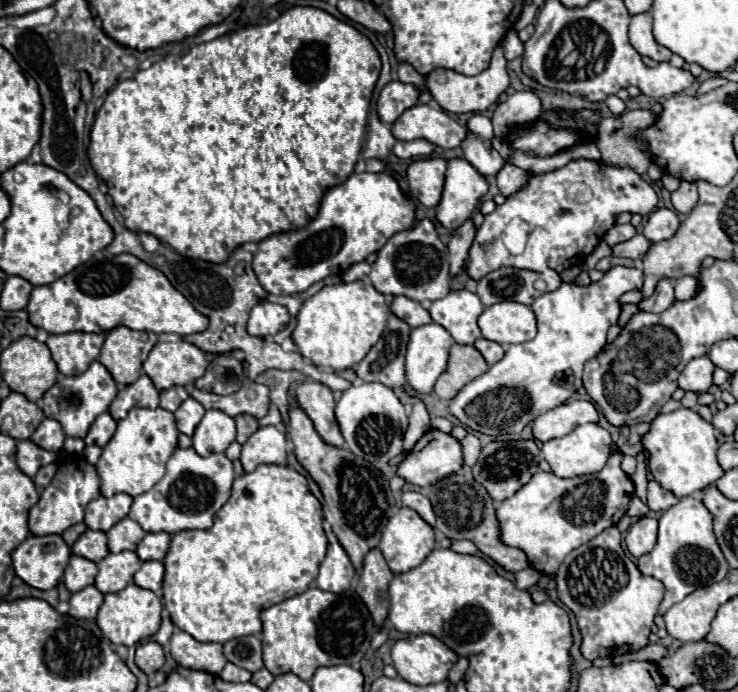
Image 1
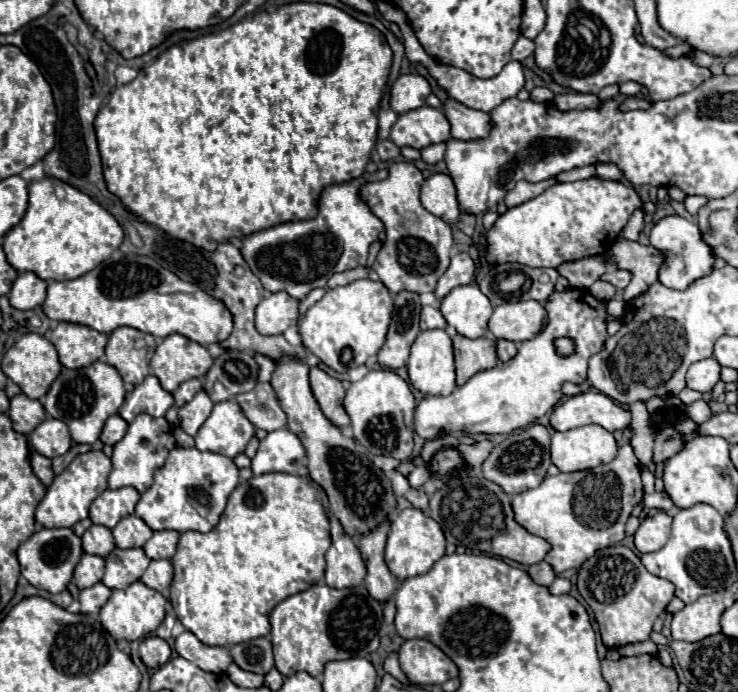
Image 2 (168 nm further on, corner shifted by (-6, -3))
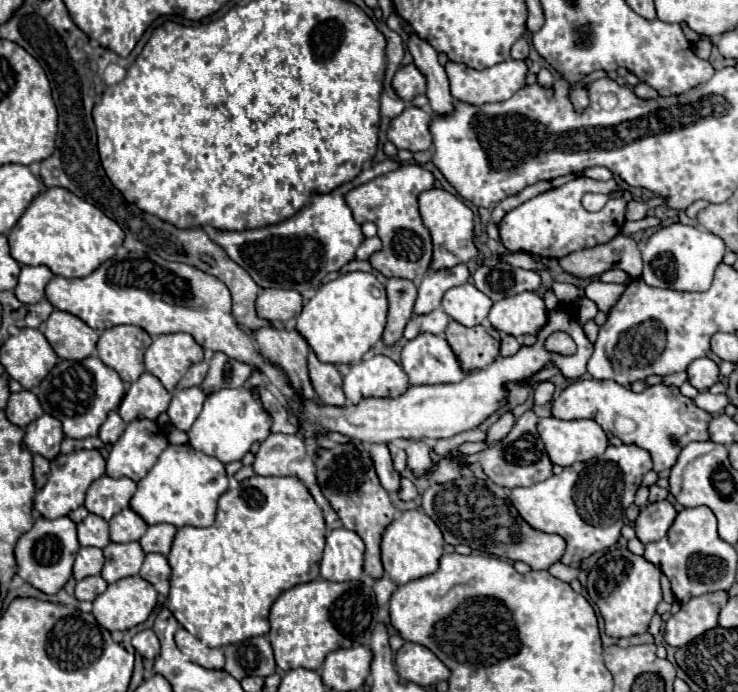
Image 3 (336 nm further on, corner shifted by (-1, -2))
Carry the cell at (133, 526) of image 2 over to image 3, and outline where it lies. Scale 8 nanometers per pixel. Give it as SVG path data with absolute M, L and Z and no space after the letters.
M125 507L109 521L109 537L115 543L139 541L145 531L147 531L147 523L131 507Z

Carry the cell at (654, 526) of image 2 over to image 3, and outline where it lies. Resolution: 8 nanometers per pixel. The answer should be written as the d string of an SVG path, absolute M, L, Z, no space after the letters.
M657 501L657 503L647 503L637 521L635 521L635 531L641 543L651 543L659 541L667 535L669 527L673 525L677 517L675 507L669 501Z

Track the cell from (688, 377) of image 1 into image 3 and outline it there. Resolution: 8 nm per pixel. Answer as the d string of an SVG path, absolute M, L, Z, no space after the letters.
M701 357L701 359L695 359L689 365L687 375L689 375L689 383L695 389L707 391L711 385L715 385L719 381L719 367L717 367L717 363L713 359Z

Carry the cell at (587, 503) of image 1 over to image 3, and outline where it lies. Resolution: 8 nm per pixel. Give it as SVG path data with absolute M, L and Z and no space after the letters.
M637 445L607 447L607 451L593 461L565 467L563 473L531 487L511 489L511 501L531 527L543 533L557 533L567 541L567 551L561 561L571 565L619 541L621 527L625 525L625 509L633 503L635 491L651 467L649 451Z

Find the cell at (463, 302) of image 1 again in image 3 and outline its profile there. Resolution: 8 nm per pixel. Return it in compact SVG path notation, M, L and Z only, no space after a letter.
M463 283L459 287L451 287L443 295L443 303L441 303L443 311L465 327L481 325L491 309L491 305L493 305L493 301L483 291L477 291L477 287L473 283Z

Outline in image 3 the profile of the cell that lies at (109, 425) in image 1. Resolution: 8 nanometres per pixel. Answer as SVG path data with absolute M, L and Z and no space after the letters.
M111 411L109 415L107 415L107 421L101 425L101 429L99 429L99 439L103 441L103 443L115 443L121 435L123 435L123 431L125 431L125 421L119 417L119 413L117 411Z

